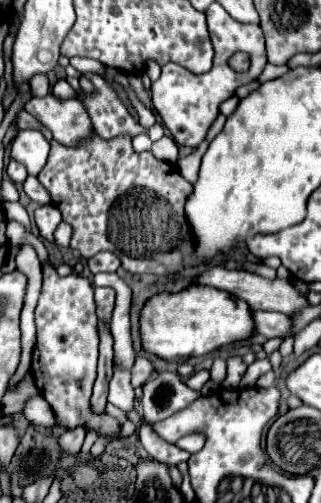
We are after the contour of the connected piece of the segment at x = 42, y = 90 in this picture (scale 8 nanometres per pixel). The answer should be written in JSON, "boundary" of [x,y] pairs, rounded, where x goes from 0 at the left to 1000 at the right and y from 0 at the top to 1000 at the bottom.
{"boundary":[[[121,147],[121,151],[97,155],[90,167],[97,167],[97,183],[103,183],[109,195],[134,195],[134,191],[153,187],[153,155],[146,155],[146,147]]]}

